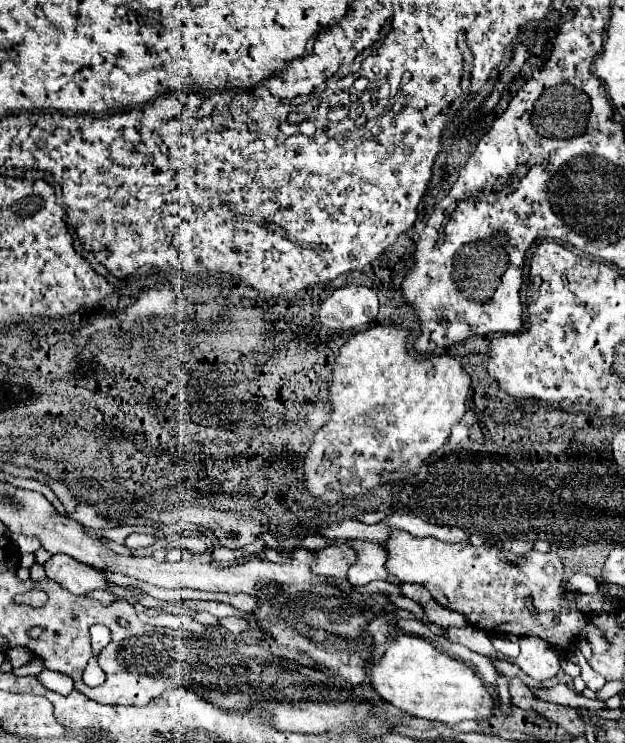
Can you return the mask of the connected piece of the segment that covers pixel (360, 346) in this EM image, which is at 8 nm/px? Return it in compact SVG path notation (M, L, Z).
M397 325L371 327L353 335L339 351L329 387L331 417L315 433L303 459L305 489L325 505L335 505L345 497L365 495L387 481L415 475L419 467L447 443L453 425L459 423L467 411L465 403L471 379L461 363L447 353L409 355L407 335L409 329Z

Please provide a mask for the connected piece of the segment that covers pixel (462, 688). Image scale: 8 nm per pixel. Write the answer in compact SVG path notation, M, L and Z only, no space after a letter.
M397 631L383 659L371 667L371 685L397 709L447 725L457 725L465 719L489 719L495 711L495 697L469 665L437 651L427 639L403 631Z

